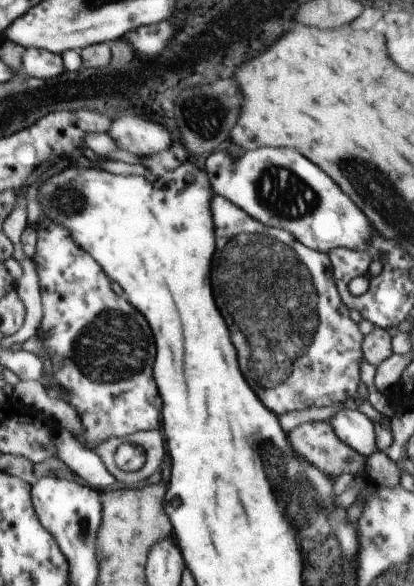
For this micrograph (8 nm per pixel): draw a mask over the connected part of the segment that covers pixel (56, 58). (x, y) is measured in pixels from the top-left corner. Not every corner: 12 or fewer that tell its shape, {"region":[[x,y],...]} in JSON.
{"region":[[26,48],[22,73],[47,80],[64,73],[61,55]]}

